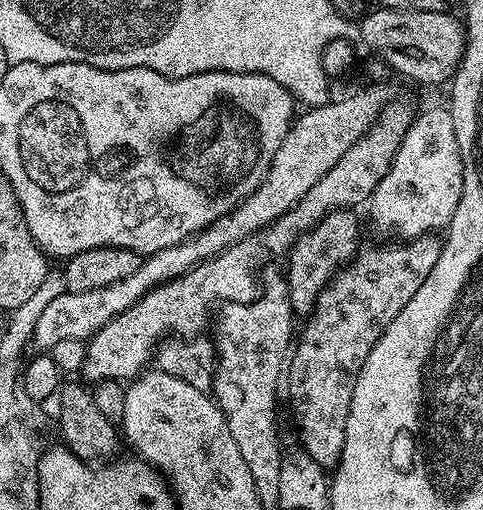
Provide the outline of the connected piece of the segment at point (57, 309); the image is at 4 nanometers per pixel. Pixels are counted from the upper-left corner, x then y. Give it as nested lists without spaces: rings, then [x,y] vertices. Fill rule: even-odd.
[[[382,85],[370,86],[374,87],[366,87],[363,91],[348,96],[347,99],[335,98],[333,101],[325,103],[323,107],[303,110],[303,115],[301,112],[291,123],[289,133],[280,143],[280,149],[276,149],[276,157],[270,162],[270,170],[267,171],[262,184],[249,197],[242,200],[238,206],[231,209],[224,217],[217,219],[212,225],[198,231],[190,239],[185,239],[168,249],[160,249],[156,253],[145,256],[142,264],[136,269],[136,273],[132,273],[132,277],[124,277],[124,281],[112,281],[112,285],[104,285],[104,289],[90,289],[88,293],[72,293],[63,290],[62,295],[55,297],[45,307],[44,313],[40,313],[40,321],[36,323],[34,330],[33,346],[38,346],[39,352],[46,353],[60,341],[69,339],[90,340],[97,331],[104,329],[104,325],[108,325],[108,321],[112,321],[112,317],[120,317],[120,313],[124,313],[124,309],[136,305],[136,301],[140,301],[152,288],[164,285],[168,281],[188,273],[193,267],[204,261],[215,259],[221,251],[232,245],[243,243],[246,239],[257,236],[271,223],[275,223],[284,213],[288,213],[297,205],[300,197],[304,197],[304,193],[308,193],[308,189],[312,189],[312,185],[316,185],[316,181],[320,181],[320,177],[324,177],[324,173],[328,173],[328,169],[332,169],[336,165],[336,161],[340,161],[340,157],[344,157],[344,152],[347,149],[352,149],[352,145],[356,145],[356,141],[360,141],[360,137],[366,135],[366,130],[378,120],[378,114],[386,108],[388,96],[386,96],[385,89],[378,87]]]

